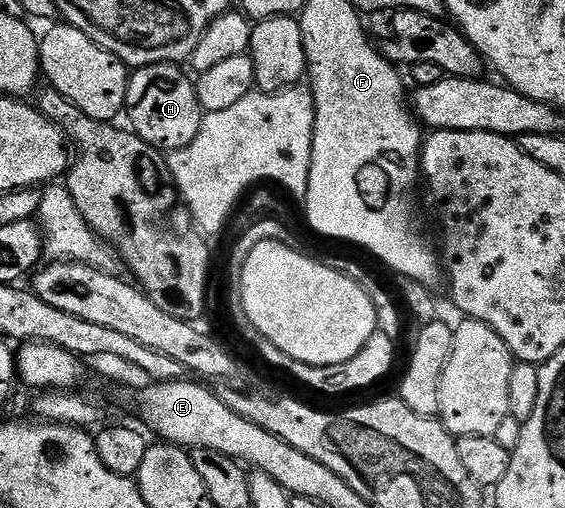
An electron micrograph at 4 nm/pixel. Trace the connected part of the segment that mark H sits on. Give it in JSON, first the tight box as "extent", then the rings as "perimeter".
{"extent":[124,61,204,151],"perimeter":[[[165,61],[143,65],[130,73],[124,110],[125,116],[130,116],[129,128],[140,139],[163,151],[186,149],[188,143],[192,143],[192,139],[200,135],[204,111],[200,107],[198,90],[191,74],[182,68],[181,64]]]}

